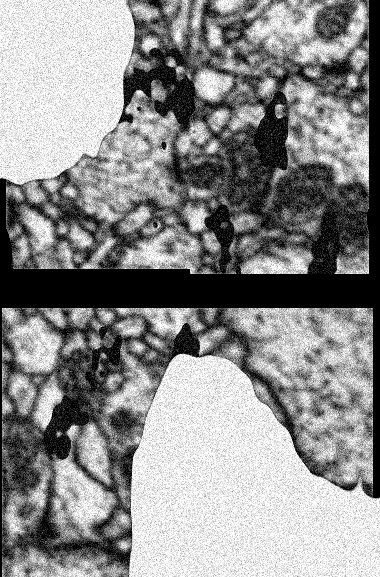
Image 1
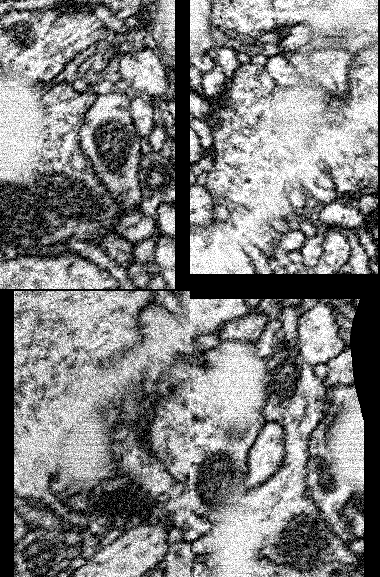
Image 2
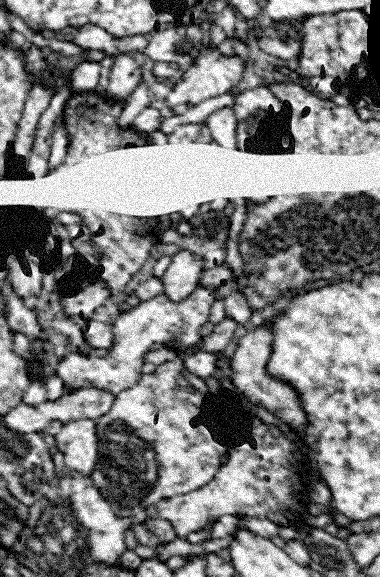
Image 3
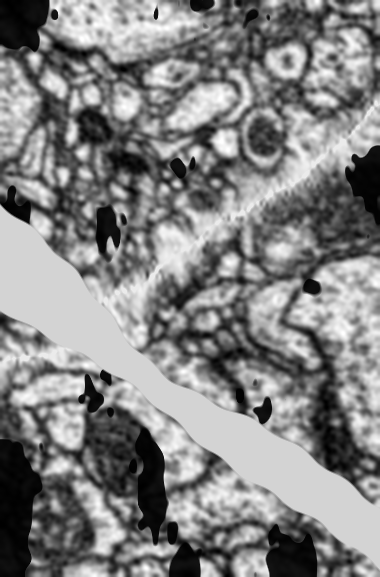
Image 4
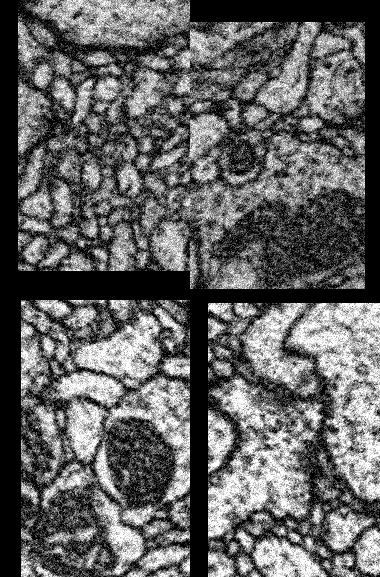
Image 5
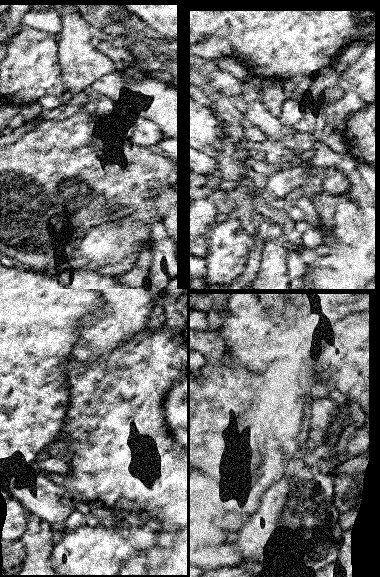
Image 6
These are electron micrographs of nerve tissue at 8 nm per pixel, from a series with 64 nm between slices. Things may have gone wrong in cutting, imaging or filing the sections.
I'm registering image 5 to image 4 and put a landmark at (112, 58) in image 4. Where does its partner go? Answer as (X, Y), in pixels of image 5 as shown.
(134, 36)

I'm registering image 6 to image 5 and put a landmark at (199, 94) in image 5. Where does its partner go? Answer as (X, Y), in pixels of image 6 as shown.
(164, 65)

